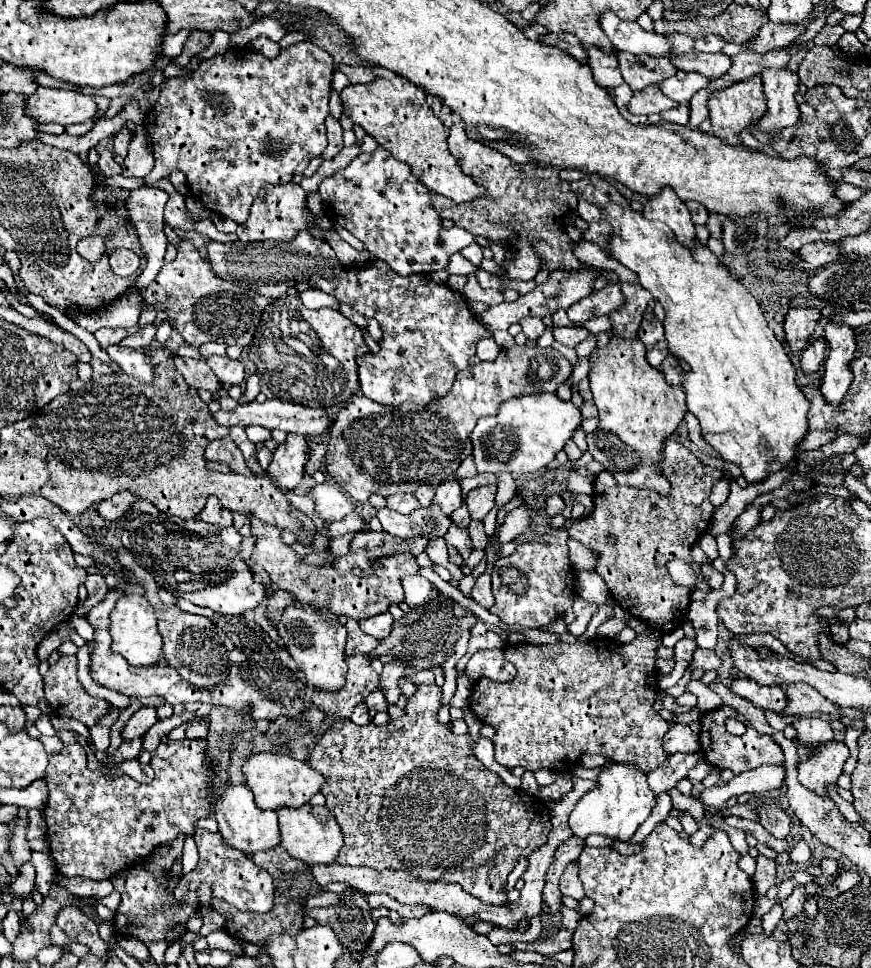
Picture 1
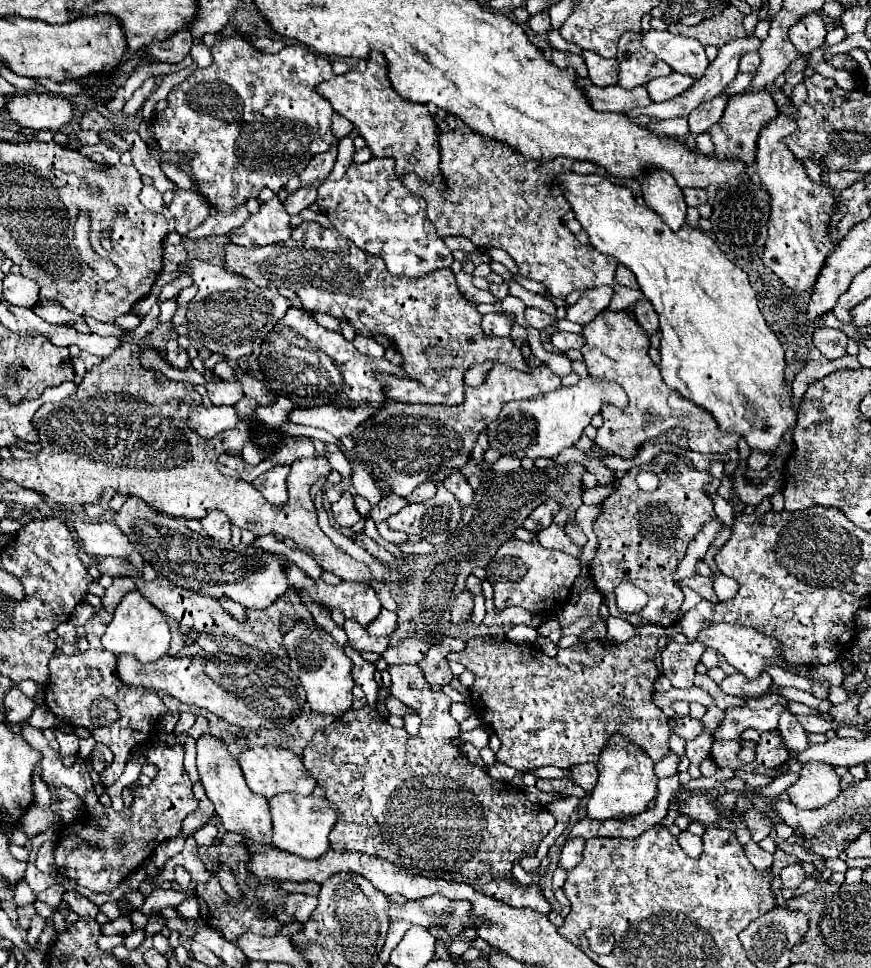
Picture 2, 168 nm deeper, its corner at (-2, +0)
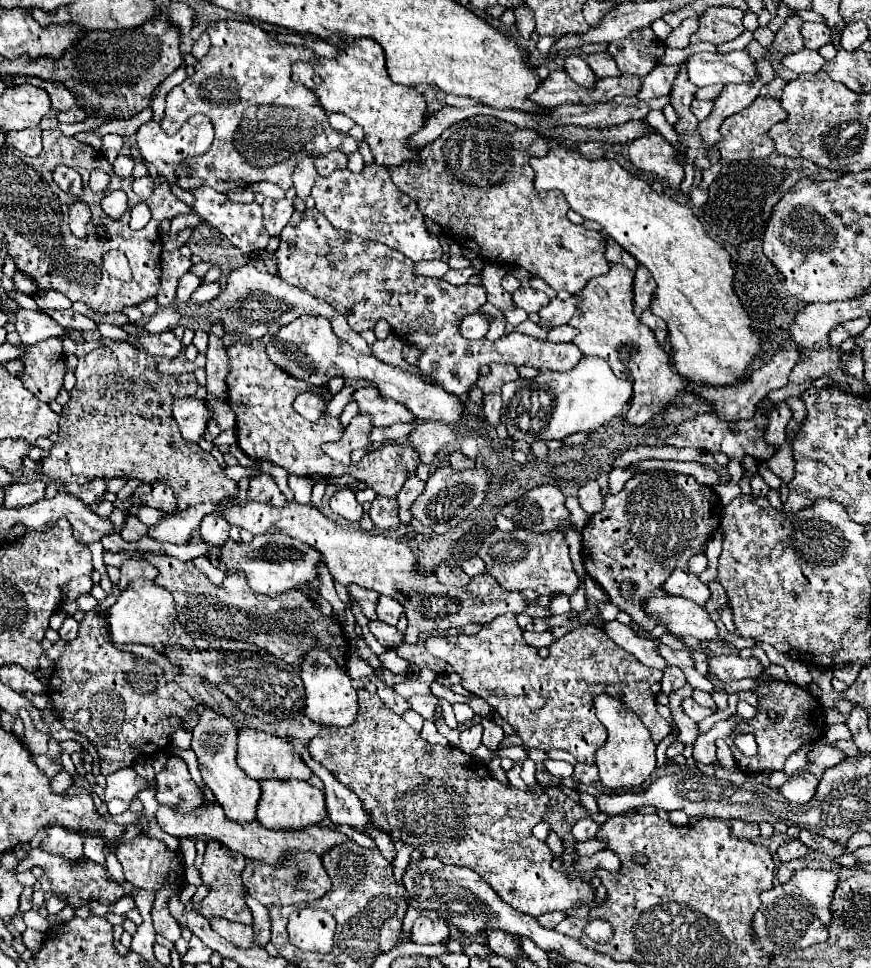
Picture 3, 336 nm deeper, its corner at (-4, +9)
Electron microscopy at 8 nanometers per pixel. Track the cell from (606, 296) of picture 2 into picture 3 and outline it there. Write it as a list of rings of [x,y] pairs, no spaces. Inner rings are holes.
[[[572,295],[570,299],[566,299],[566,301],[552,299],[552,301],[538,313],[538,317],[540,317],[540,327],[546,329],[546,331],[550,331],[552,327],[566,325],[566,323],[572,319],[572,315],[578,311],[578,309],[576,309],[576,301],[578,301],[578,299],[574,299],[574,295]]]

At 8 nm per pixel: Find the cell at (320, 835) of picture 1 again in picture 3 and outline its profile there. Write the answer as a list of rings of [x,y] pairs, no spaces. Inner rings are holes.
[[[264,779],[260,781],[262,795],[258,801],[256,819],[270,827],[270,829],[302,829],[308,825],[318,825],[326,817],[326,805],[324,805],[324,793],[306,781],[296,779]]]

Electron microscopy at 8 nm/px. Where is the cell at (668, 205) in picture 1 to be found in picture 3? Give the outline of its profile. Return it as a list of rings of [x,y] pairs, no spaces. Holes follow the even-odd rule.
[[[656,131],[632,141],[630,161],[638,169],[650,171],[664,179],[670,185],[670,189],[678,189],[684,179],[682,165],[676,159],[676,149]]]

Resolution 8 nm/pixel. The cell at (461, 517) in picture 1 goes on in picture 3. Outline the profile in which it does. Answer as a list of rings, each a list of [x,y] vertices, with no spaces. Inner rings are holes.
[[[376,497],[370,507],[370,517],[380,529],[398,529],[398,501],[394,497]]]

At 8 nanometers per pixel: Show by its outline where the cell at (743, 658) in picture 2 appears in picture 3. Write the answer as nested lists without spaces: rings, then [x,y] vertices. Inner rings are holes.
[[[664,595],[644,599],[644,611],[648,617],[656,617],[660,625],[666,627],[666,633],[684,637],[692,635],[700,641],[718,641],[718,627],[708,617],[706,609],[696,605],[694,601]]]

